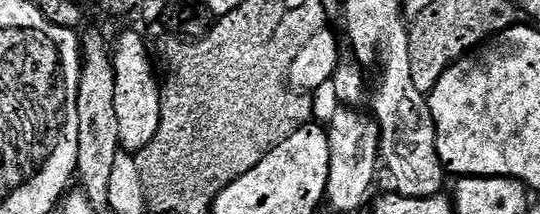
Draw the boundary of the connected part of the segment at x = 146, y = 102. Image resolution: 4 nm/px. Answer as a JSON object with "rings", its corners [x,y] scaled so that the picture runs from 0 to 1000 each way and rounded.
{"rings":[[[230,154],[211,192],[206,252],[211,369],[211,495],[217,519],[220,607],[224,612],[224,701],[257,706],[267,696],[293,612],[296,477],[300,467],[298,383],[289,383],[289,341],[281,327],[281,285],[274,271],[274,229],[252,154]]]}

